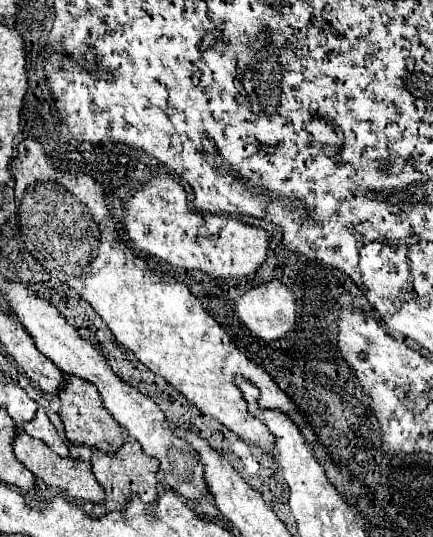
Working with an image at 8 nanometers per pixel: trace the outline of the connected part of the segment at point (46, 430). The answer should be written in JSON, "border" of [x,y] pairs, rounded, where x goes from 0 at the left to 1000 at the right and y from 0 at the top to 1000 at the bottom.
{"border":[[[99,760],[85,764],[81,778],[76,778],[72,786],[62,786],[62,790],[53,793],[53,801],[58,801],[67,812],[76,812],[76,816],[99,819],[99,823],[104,823],[122,842],[132,842],[136,849],[159,849],[159,831],[145,823],[145,816],[141,816],[136,804],[127,801],[127,793],[118,790],[118,782],[109,778],[109,771],[104,771]]]}

